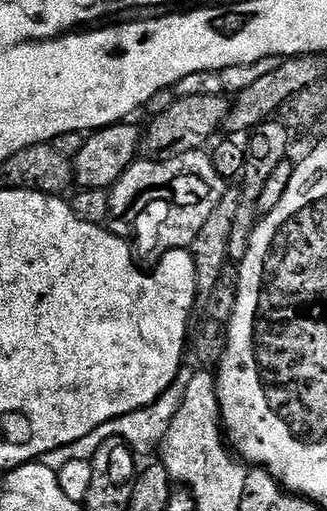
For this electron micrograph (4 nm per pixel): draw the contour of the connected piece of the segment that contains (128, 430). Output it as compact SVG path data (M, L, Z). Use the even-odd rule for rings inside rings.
M190 363L182 365L179 369L179 375L176 377L173 384L163 393L162 396L152 405L136 410L132 413L127 413L126 416L115 417L112 421L107 421L102 427L95 428L90 435L76 440L72 444L63 445L63 447L55 449L54 451L46 452L40 458L40 463L51 470L58 471L62 467L70 463L71 460L82 459L89 461L94 454L97 453L98 448L106 443L110 438L122 438L131 448L133 452L138 455L155 452L160 445L160 441L165 437L165 433L170 422L177 415L179 407L182 405L182 399L186 397L186 390L188 384L194 379L194 375L198 372L197 368Z

